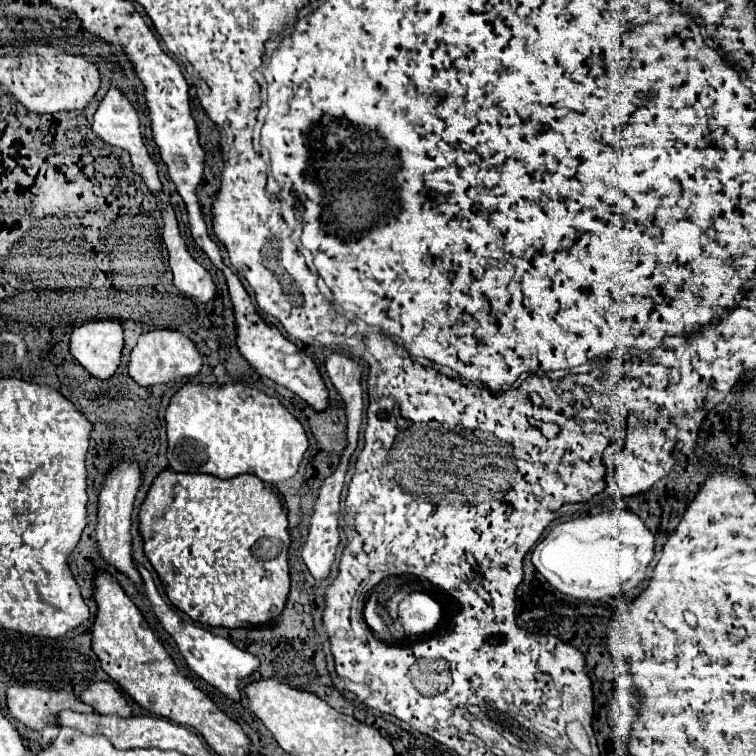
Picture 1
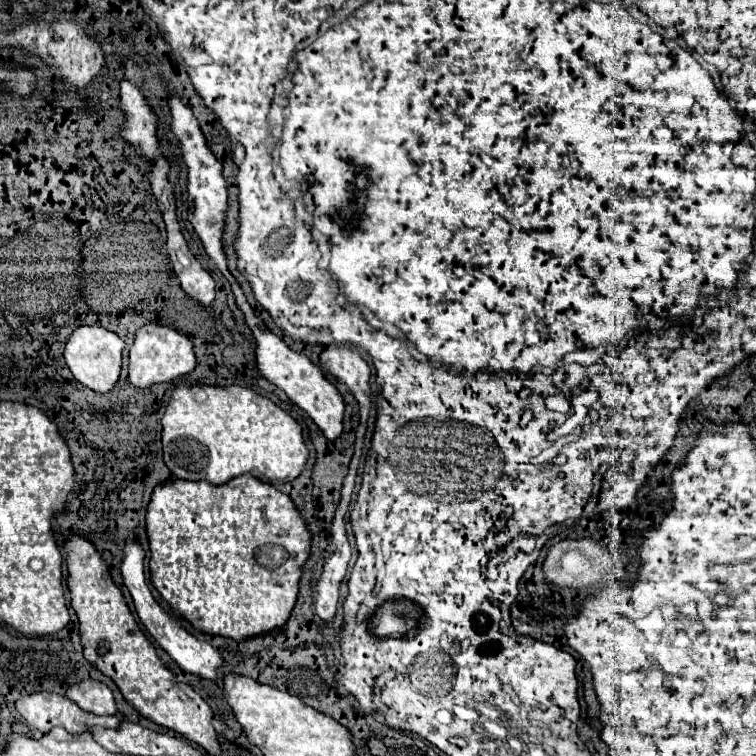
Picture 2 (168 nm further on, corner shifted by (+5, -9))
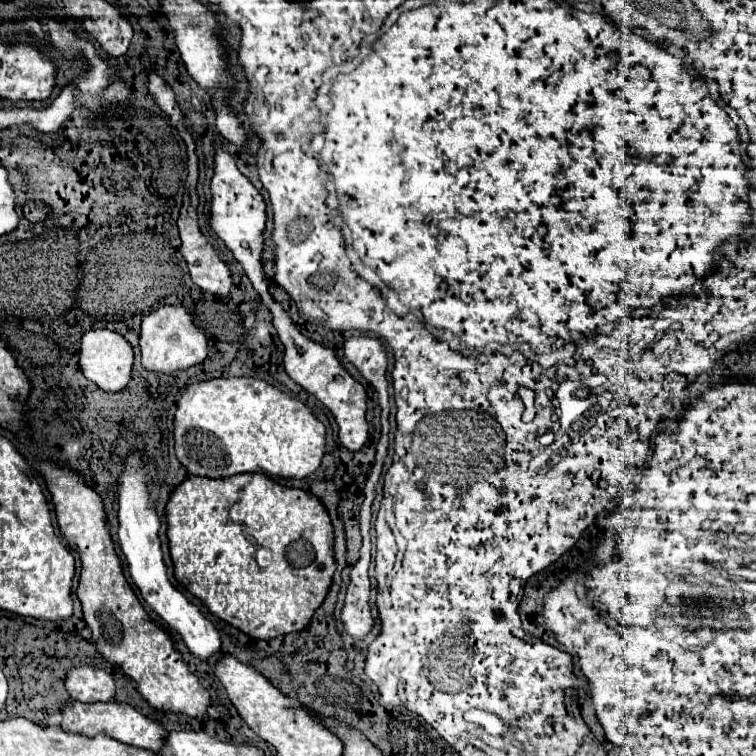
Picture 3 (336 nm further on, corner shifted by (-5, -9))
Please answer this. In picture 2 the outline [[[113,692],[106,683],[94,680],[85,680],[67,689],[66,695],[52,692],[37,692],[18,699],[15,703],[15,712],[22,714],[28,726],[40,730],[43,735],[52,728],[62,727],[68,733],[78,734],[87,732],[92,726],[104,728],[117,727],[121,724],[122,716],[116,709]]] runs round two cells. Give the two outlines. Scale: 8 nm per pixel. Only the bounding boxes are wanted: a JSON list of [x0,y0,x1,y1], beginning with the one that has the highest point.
[[65,680,119,716],[15,692,123,735]]

